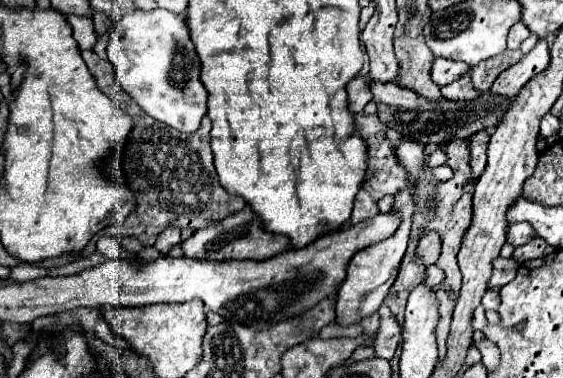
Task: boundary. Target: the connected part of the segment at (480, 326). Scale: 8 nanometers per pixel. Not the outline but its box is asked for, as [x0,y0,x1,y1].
[472,304,488,330]

